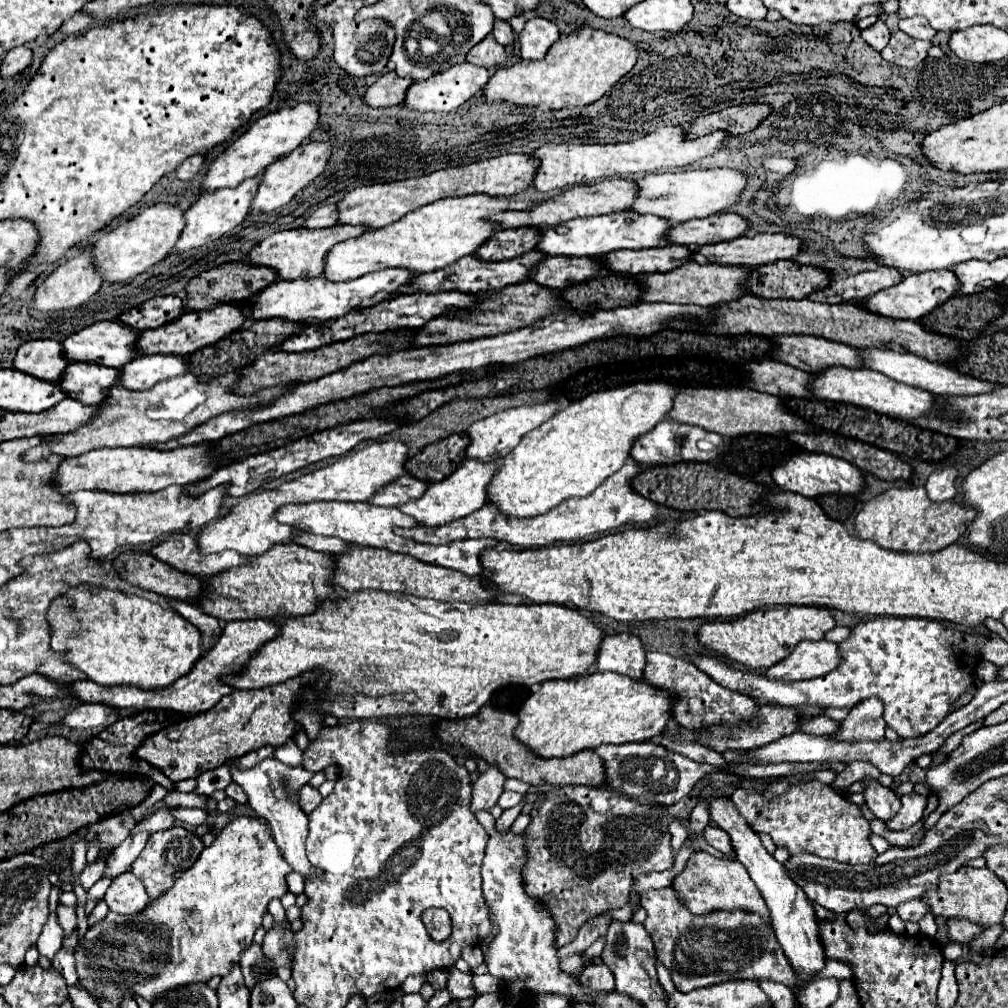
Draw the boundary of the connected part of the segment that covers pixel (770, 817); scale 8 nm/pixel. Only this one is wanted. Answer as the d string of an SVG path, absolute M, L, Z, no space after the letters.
M818 780L790 788L776 800L743 788L737 788L730 798L752 830L770 834L774 844L786 846L790 854L816 854L844 864L870 864L878 856L870 844L870 824L860 808Z

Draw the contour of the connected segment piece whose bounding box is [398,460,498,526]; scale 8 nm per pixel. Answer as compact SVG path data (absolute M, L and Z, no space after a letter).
M464 460L460 462L460 468L456 468L456 472L452 472L452 476L430 484L430 488L426 488L424 496L410 500L408 504L400 504L398 508L412 516L418 526L444 526L448 522L460 520L476 510L480 510L484 506L486 500L486 486L492 480L494 472L496 472L496 464L494 462L478 462L478 460Z

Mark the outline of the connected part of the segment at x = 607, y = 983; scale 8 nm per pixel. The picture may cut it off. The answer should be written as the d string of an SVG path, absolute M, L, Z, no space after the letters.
M590 964L584 968L584 972L578 976L586 988L592 988L592 992L612 992L614 990L614 976L606 964Z

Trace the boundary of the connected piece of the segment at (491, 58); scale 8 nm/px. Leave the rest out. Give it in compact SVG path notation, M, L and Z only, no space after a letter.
M488 34L482 42L478 42L468 54L466 60L470 64L478 64L484 68L496 68L506 64L506 52L504 46L500 46L492 34Z

